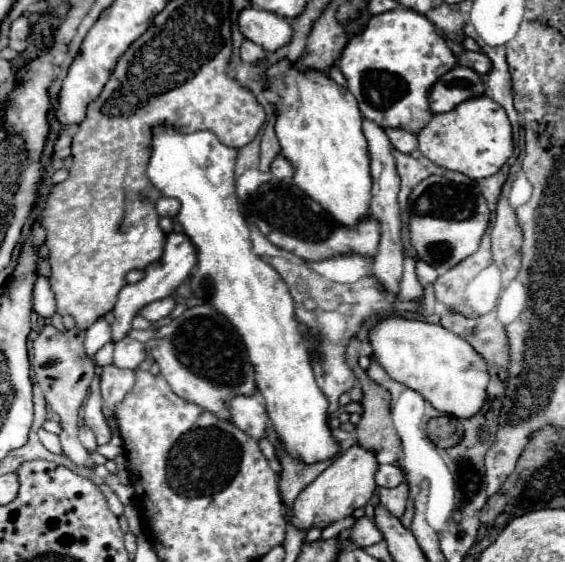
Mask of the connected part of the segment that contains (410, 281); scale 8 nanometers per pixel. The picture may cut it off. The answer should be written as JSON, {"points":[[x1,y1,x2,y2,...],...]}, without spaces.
{"points":[[405,253,405,269,403,269,403,281,399,289,399,299,415,299,421,293,423,293,423,287,415,275,415,261]]}

